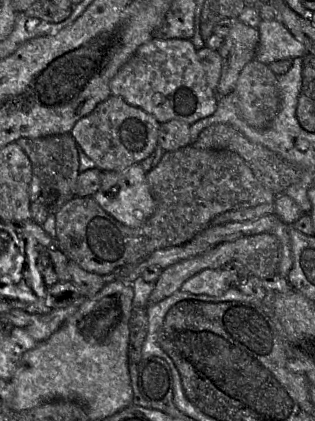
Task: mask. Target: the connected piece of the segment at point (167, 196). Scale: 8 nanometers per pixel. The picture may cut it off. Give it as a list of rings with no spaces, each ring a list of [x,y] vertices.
[[[193,145],[165,152],[155,168],[147,173],[147,180],[155,202],[155,211],[141,226],[129,227],[120,223],[105,212],[92,196],[74,196],[55,213],[53,247],[83,270],[104,276],[118,268],[138,263],[155,251],[188,243],[224,212],[273,204],[276,198],[259,182],[248,164],[237,153],[228,150],[200,150]]]

